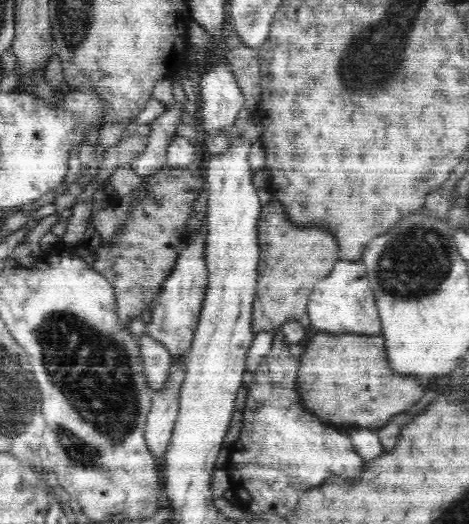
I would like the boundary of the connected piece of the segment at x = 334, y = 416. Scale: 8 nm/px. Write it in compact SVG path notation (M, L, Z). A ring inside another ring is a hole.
M318 332L302 354L298 390L304 406L324 424L338 428L382 428L392 416L414 406L424 390L410 376L396 376L384 356L384 335L360 336Z

